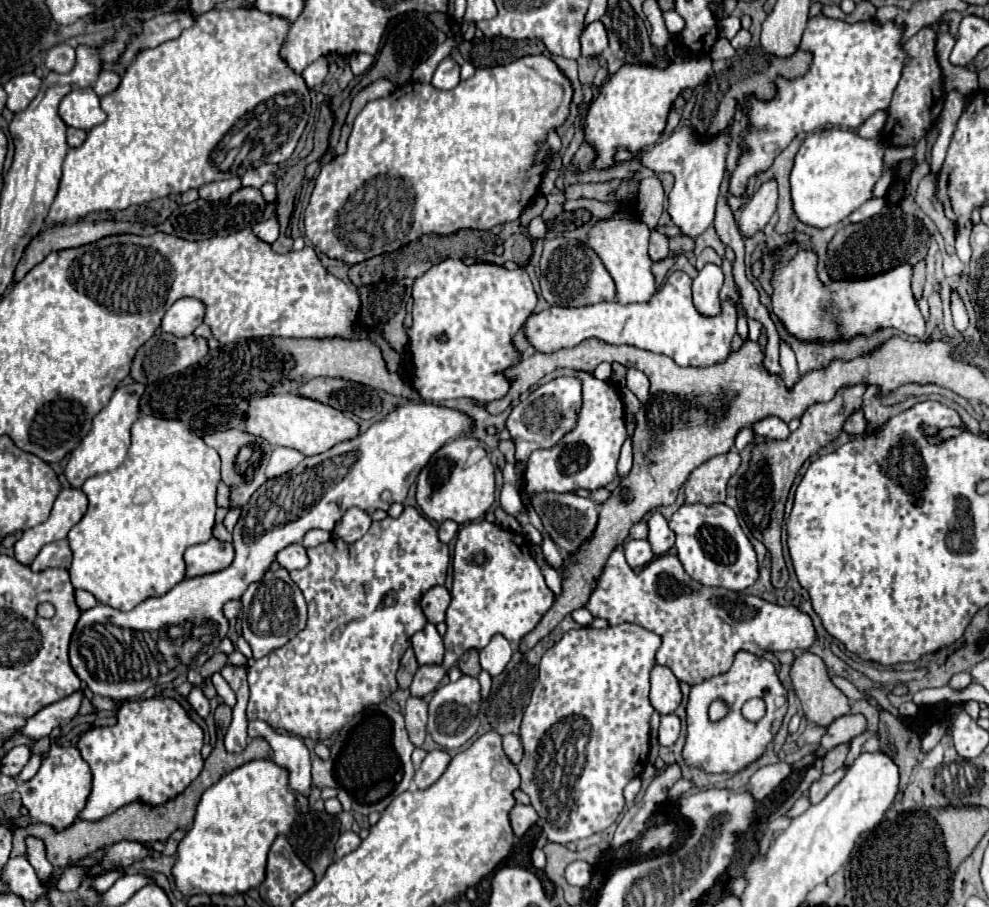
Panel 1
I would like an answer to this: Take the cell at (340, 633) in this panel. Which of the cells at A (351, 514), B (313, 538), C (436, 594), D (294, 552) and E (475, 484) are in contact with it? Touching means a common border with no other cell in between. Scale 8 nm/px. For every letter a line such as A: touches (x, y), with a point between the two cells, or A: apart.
A: touches (357, 540)
B: touches (320, 543)
C: touches (421, 596)
D: touches (305, 566)
E: touches (423, 514)

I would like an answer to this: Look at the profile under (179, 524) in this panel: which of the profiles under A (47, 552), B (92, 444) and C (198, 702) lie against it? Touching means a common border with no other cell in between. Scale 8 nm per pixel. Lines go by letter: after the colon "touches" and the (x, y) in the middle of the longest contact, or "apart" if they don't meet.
A: touches (71, 552)
B: touches (121, 462)
C: apart

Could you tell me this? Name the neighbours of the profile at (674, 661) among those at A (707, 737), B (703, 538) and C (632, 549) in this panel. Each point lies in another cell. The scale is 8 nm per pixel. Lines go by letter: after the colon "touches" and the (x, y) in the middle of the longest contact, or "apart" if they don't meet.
A: touches (729, 666)
B: touches (702, 583)
C: touches (632, 567)

